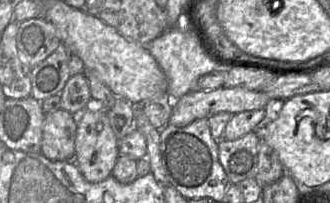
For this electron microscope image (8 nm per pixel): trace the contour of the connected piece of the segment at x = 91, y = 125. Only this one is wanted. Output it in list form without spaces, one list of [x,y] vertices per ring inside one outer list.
[[[91,99],[79,114],[73,161],[85,180],[91,183],[98,183],[112,175],[112,170],[118,157],[118,139],[110,125],[107,110],[100,108],[100,105]]]

